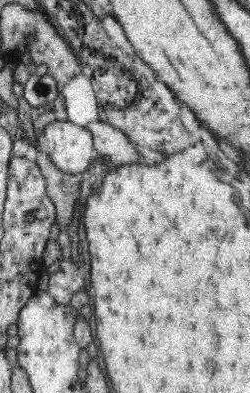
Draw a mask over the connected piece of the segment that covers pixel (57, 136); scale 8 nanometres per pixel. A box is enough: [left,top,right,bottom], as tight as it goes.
[41,120,93,174]

